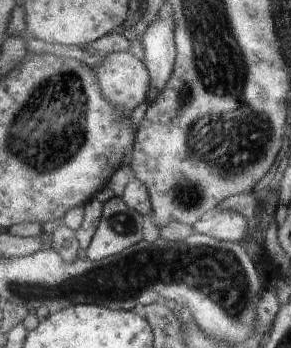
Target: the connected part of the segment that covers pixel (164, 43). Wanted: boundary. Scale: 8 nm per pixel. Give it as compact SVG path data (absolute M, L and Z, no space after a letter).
M174 17L166 21L157 18L145 35L143 47L146 54L145 62L152 77L152 88L148 95L151 105L165 91L176 68L178 45Z

